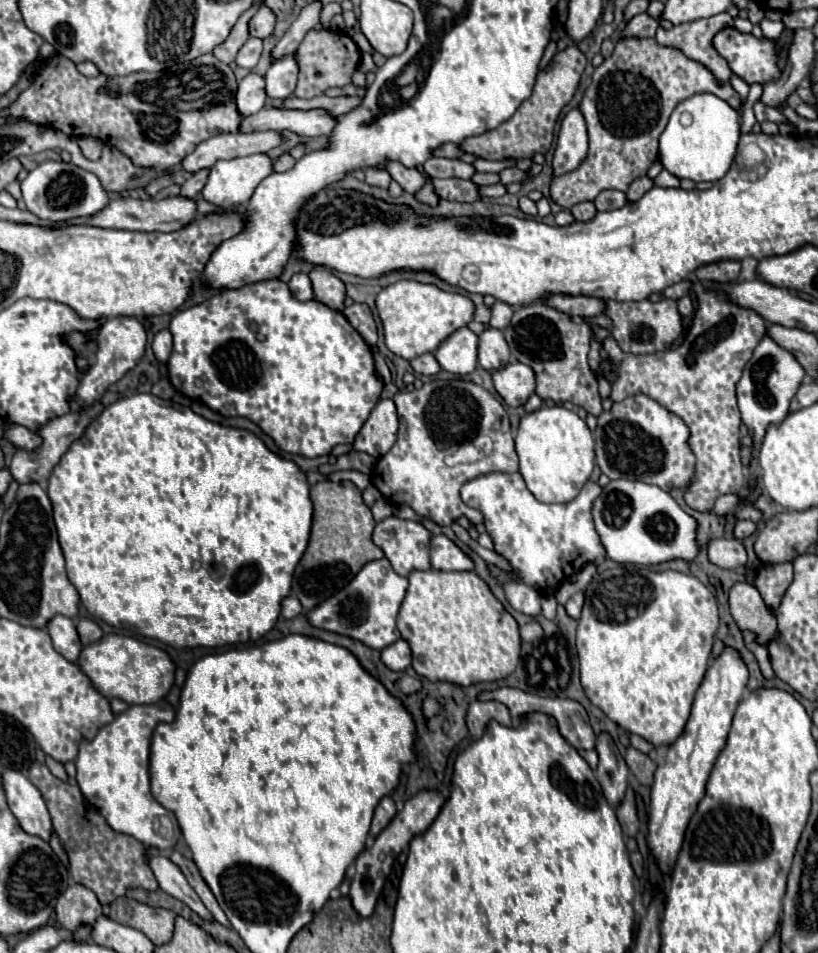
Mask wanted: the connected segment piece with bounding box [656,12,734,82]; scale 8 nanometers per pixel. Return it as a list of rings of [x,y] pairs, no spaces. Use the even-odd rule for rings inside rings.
[[[727,13],[674,26],[672,30],[658,28],[656,42],[662,46],[680,48],[688,58],[700,60],[712,68],[718,82],[727,82],[733,76],[727,61],[712,48],[712,38],[724,27],[733,26],[734,19]]]

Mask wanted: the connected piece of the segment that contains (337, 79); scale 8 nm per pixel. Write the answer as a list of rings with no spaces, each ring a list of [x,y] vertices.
[[[312,30],[312,32],[306,34],[300,48],[296,50],[296,58],[298,58],[298,64],[300,64],[296,96],[298,98],[314,98],[314,96],[322,94],[326,88],[350,84],[352,72],[360,64],[360,50],[352,42],[352,38],[346,36],[344,32]]]

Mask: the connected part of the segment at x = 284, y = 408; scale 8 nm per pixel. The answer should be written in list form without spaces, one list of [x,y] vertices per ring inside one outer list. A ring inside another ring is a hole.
[[[278,278],[262,280],[260,284],[246,284],[246,286],[236,288],[236,290],[224,290],[224,292],[220,292],[220,294],[204,300],[202,304],[186,308],[186,310],[178,312],[172,318],[170,332],[174,336],[172,356],[168,360],[168,376],[170,376],[172,386],[178,392],[182,392],[184,396],[202,400],[208,408],[220,412],[222,416],[244,416],[244,418],[250,418],[254,424],[258,424],[280,446],[282,452],[302,454],[306,458],[316,458],[316,456],[330,454],[330,450],[336,444],[352,444],[352,440],[360,432],[364,420],[368,418],[368,414],[372,412],[372,408],[376,406],[376,402],[380,400],[382,384],[376,378],[374,358],[372,358],[370,346],[364,342],[364,338],[358,334],[358,330],[344,318],[344,314],[340,310],[328,308],[326,304],[322,304],[318,300],[300,302],[300,300],[292,298],[286,282],[282,282]]]

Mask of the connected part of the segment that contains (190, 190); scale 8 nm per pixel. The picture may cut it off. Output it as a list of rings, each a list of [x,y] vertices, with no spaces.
[[[208,170],[194,172],[194,174],[192,174],[192,178],[190,178],[190,180],[186,180],[186,182],[182,184],[182,188],[180,188],[180,194],[178,194],[178,196],[182,196],[182,198],[194,198],[194,196],[198,196],[198,194],[200,194],[200,190],[204,188],[204,184],[206,184],[206,178],[208,178]]]

